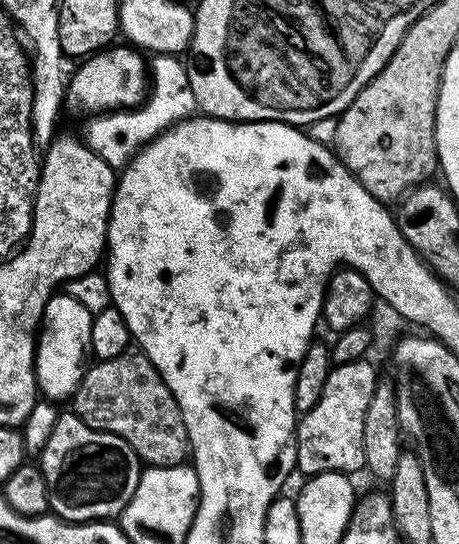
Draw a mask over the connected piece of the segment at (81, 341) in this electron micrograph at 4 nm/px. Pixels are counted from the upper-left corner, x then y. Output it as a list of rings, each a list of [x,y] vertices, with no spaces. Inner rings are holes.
[[[69,292],[55,293],[48,300],[42,313],[40,329],[36,334],[34,347],[34,377],[38,379],[41,397],[73,399],[80,380],[88,369],[90,337],[94,315],[80,304]]]

